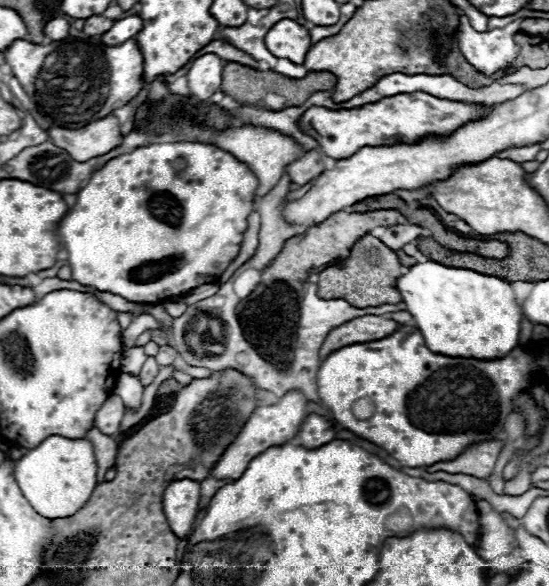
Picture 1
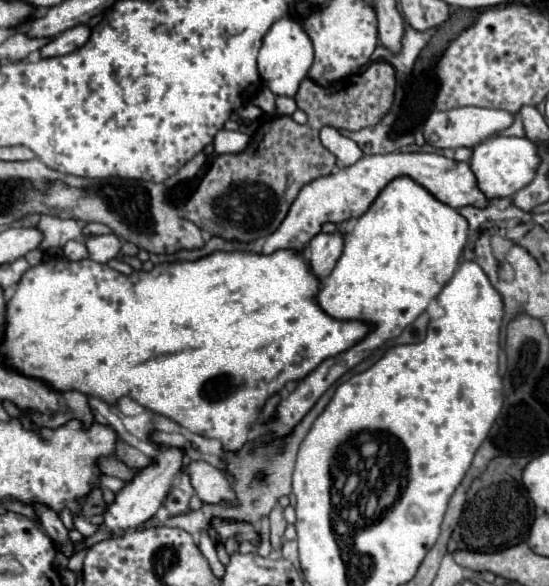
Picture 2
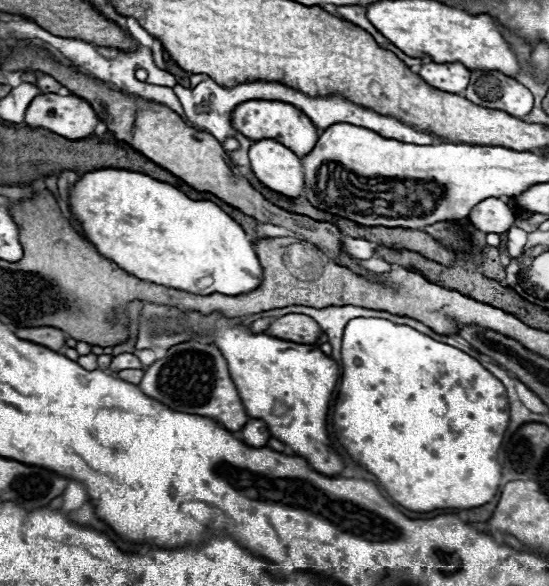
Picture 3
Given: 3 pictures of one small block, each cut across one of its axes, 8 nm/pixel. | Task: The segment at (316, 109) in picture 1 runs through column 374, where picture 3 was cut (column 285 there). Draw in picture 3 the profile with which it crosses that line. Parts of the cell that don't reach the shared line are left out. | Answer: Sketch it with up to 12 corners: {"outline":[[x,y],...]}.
{"outline":[[242,102],[232,126],[250,140],[274,138],[304,158],[318,128],[296,106]]}

